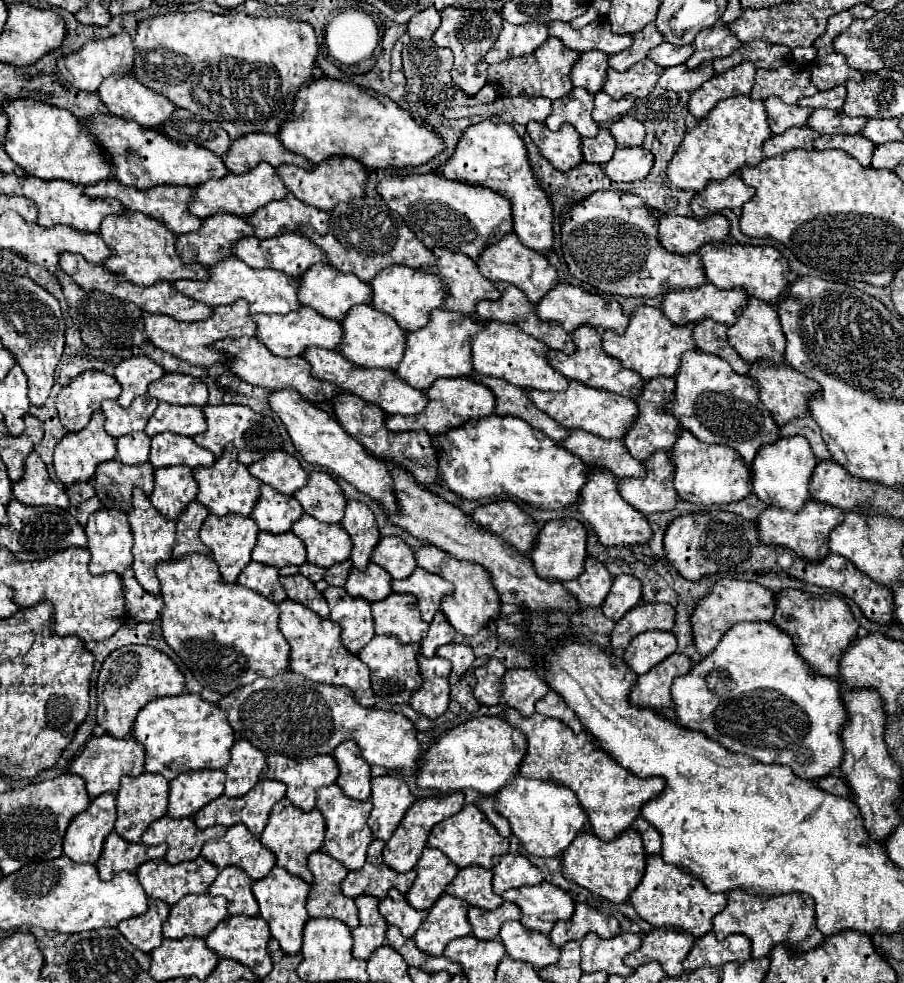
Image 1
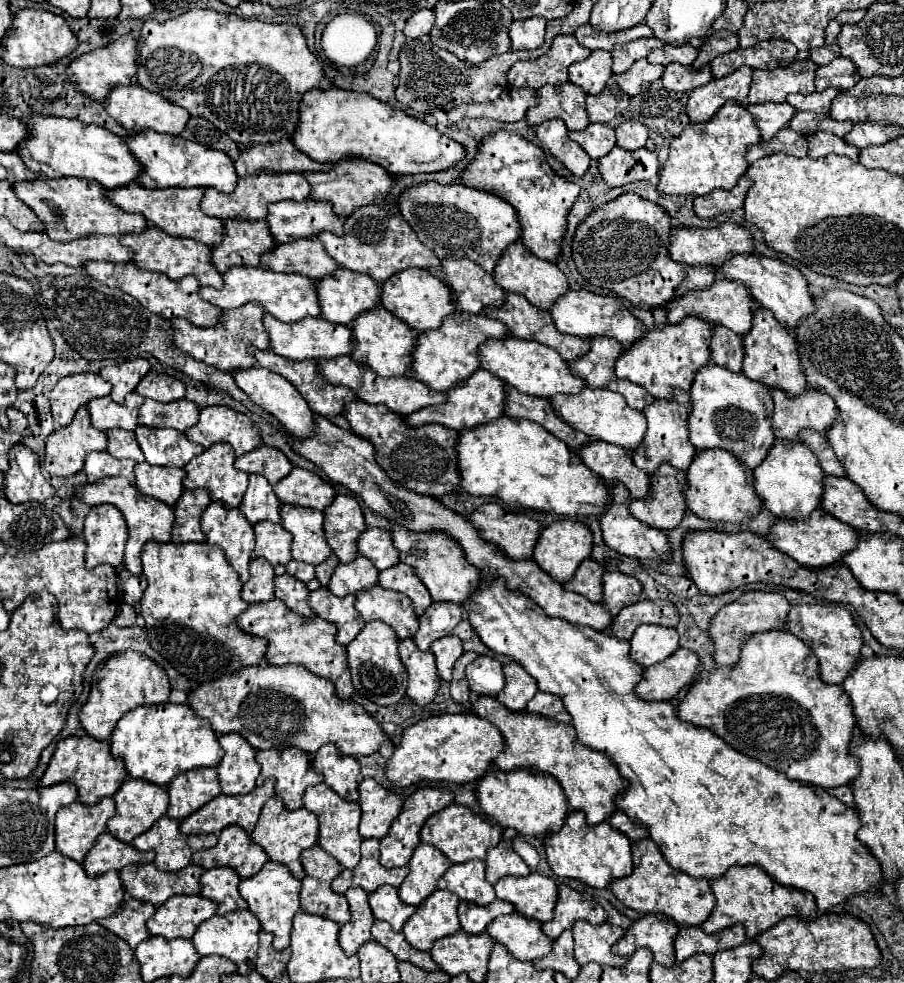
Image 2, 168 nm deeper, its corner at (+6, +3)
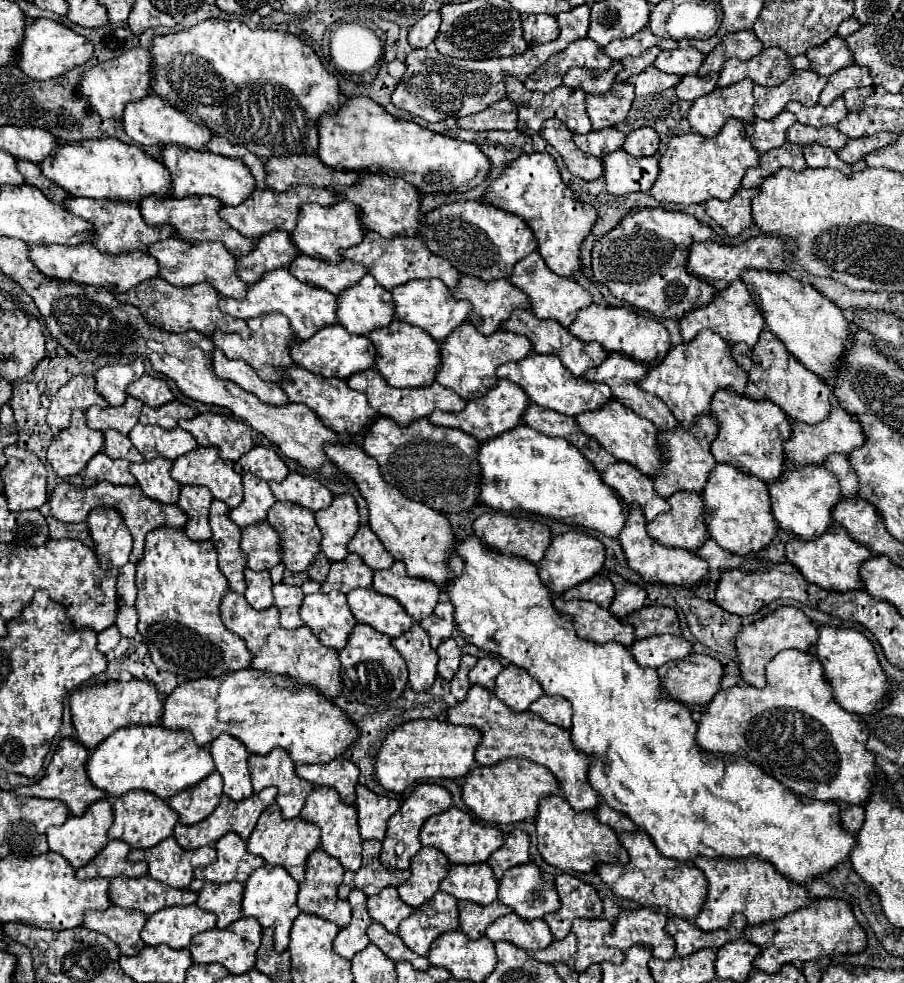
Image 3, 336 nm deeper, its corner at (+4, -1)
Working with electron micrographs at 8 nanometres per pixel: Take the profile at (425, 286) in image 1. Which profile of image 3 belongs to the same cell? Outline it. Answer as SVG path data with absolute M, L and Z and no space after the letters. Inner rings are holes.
M423 279L423 281L409 281L407 285L399 285L393 291L393 301L395 301L395 317L399 321L411 323L415 327L421 327L427 331L435 341L447 339L455 327L461 323L469 321L471 315L471 305L467 301L459 301L451 295L451 291L443 285L439 279Z

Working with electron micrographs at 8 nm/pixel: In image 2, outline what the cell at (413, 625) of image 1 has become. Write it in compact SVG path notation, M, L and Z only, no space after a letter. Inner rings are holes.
M375 585L373 589L361 591L361 595L357 595L355 607L365 623L383 621L391 625L401 639L413 637L419 629L419 619L409 597L397 591L387 591Z

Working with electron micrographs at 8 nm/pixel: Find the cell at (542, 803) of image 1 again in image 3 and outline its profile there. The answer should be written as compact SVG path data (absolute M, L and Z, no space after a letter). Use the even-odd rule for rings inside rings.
M505 759L487 767L475 765L461 783L461 797L465 805L487 823L517 823L535 817L539 799L553 793L559 793L553 773L529 759Z

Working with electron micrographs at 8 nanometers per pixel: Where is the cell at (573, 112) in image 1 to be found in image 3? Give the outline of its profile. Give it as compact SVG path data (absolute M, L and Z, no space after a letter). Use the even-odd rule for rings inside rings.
M511 77L511 101L517 105L517 115L519 115L517 131L523 135L539 133L543 121L547 121L551 117L557 117L559 121L563 121L571 133L589 133L591 131L591 121L585 111L583 89L569 89L569 87L561 85L561 87L553 89L551 93L539 93L539 91L527 91L525 85L517 77Z

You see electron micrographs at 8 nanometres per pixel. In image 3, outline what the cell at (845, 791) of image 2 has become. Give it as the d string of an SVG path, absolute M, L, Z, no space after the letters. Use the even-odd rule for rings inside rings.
M843 807L841 823L851 835L855 835L863 823L863 809L861 807Z

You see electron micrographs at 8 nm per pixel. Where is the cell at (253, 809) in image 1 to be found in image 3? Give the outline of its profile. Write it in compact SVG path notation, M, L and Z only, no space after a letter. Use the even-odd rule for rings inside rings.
M267 787L267 789L263 789L261 793L253 793L251 797L243 799L243 801L233 801L233 803L231 803L229 799L225 799L223 803L219 803L219 805L215 807L215 811L213 811L207 819L199 821L199 823L195 823L195 825L177 825L173 837L175 837L175 841L177 841L183 849L187 849L187 851L199 849L199 847L203 847L203 845L213 845L219 837L223 837L223 835L229 833L229 831L237 833L241 839L247 839L247 837L251 835L251 831L255 829L259 815L275 801L275 797L277 797L277 789L275 789L275 787Z

